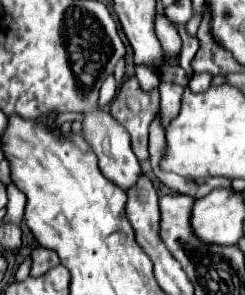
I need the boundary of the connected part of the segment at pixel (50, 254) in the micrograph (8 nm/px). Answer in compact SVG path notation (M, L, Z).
M38 247L32 251L32 267L30 267L30 277L36 277L36 275L42 275L50 269L54 269L56 265L60 265L60 259L58 255L54 255L54 251L50 249L44 249L44 247Z

